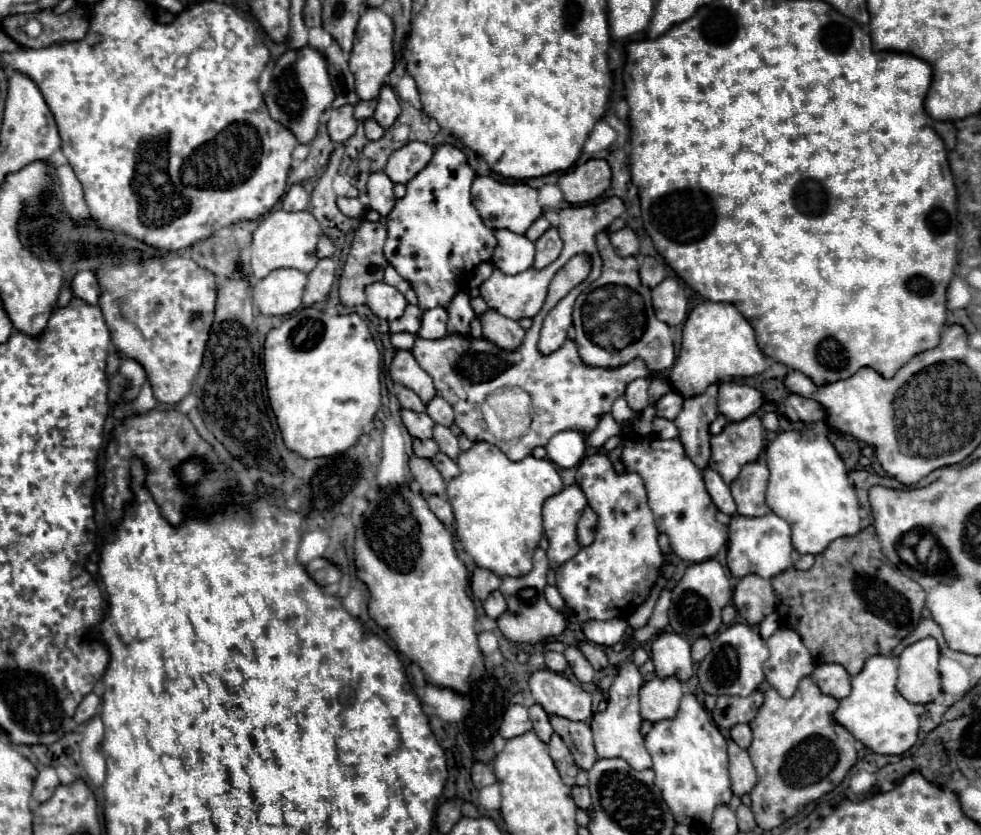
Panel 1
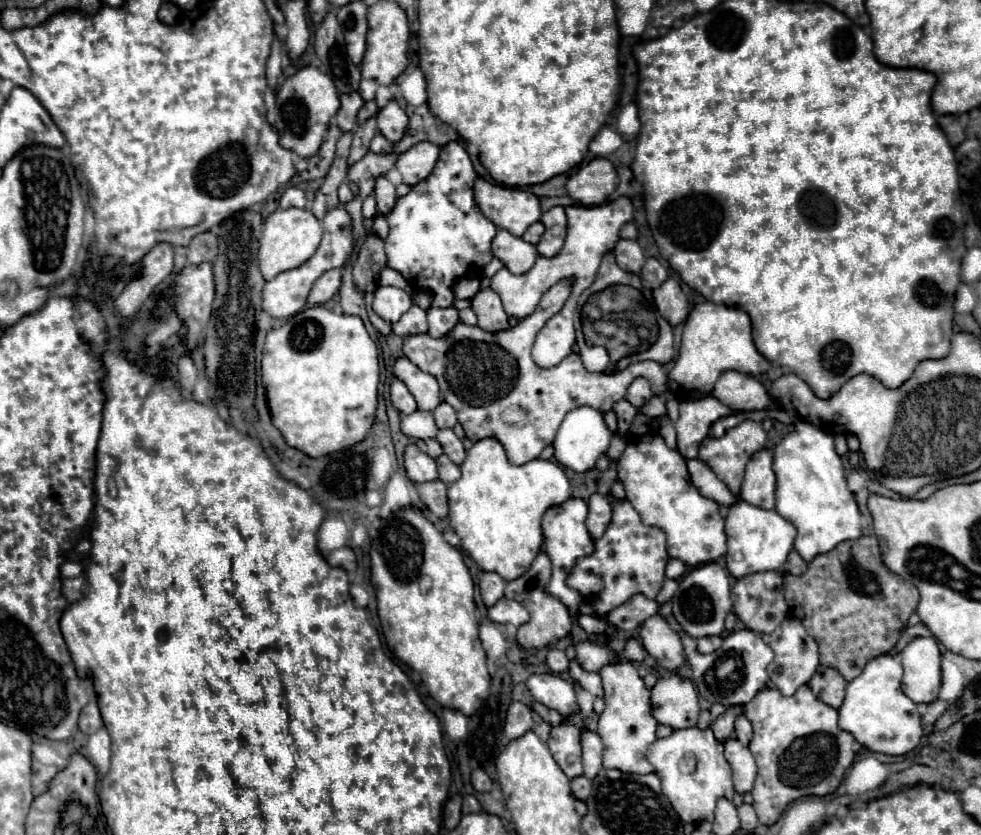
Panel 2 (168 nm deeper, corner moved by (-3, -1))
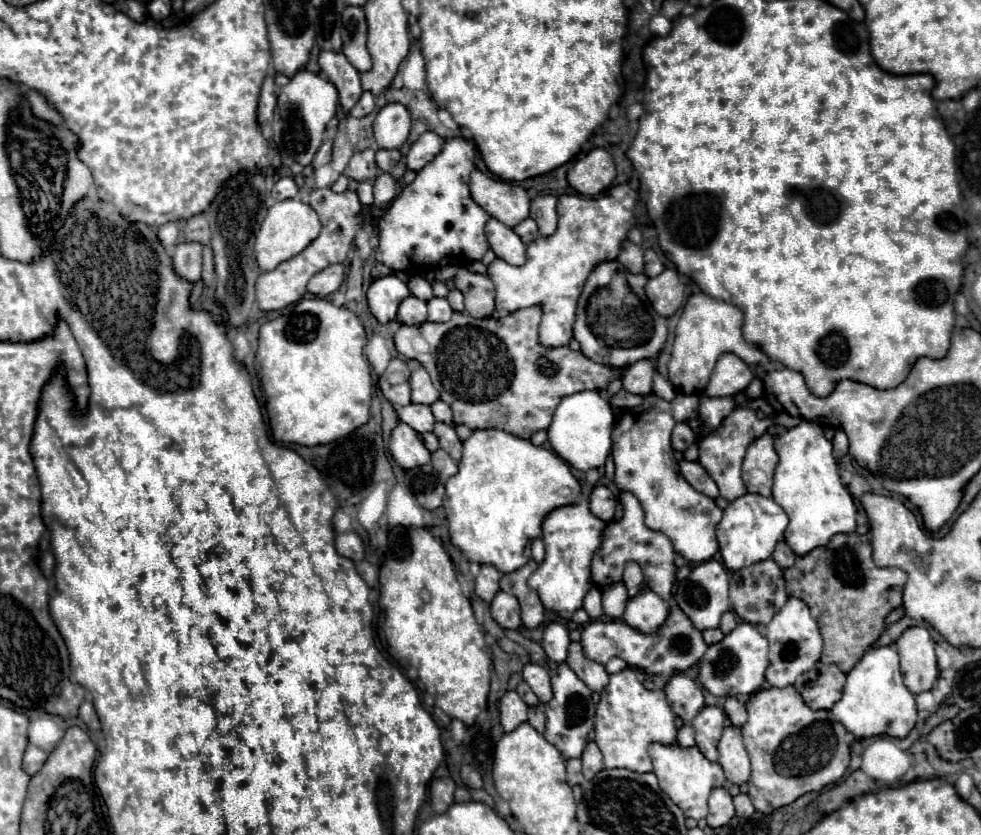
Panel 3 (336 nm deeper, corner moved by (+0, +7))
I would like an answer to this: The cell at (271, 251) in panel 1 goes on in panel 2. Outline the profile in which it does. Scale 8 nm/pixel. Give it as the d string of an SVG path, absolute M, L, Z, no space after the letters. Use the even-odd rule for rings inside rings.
M287 208L287 210L275 210L263 224L263 236L259 246L259 268L263 272L265 280L273 280L279 272L297 268L305 264L317 250L321 242L321 222L309 212L299 208Z

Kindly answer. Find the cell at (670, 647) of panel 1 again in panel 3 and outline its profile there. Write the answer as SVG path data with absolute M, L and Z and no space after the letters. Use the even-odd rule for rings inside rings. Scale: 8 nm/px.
M646 582L640 592L628 600L624 622L632 624L632 628L640 628L640 632L656 632L656 628L668 616L668 602L664 602Z

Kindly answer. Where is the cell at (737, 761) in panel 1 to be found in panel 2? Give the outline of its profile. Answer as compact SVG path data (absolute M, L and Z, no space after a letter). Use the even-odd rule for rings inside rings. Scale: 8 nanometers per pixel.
M727 738L725 740L725 758L733 768L735 792L739 792L739 794L751 792L753 784L755 784L755 776L757 776L757 764L755 764L755 758L749 752L749 748L739 744L737 738Z

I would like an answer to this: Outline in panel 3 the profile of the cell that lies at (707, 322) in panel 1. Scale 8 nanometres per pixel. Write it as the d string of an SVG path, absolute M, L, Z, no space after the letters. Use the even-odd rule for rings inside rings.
M702 292L688 298L676 326L676 340L672 346L672 358L668 362L668 380L678 392L700 394L708 384L708 378L712 374L718 356L724 352L740 356L746 364L760 362L762 352L756 346L746 344L742 338L742 320L744 314L732 304L710 298Z

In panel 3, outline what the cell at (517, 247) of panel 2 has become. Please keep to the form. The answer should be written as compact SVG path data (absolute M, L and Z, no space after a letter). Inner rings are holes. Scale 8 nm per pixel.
M490 218L486 224L486 238L490 242L490 248L498 258L512 266L522 266L526 262L526 246L516 236L512 228L506 224L500 224L496 218Z

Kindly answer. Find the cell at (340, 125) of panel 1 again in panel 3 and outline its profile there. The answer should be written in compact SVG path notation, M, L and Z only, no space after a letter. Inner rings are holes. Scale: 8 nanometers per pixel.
M322 50L318 56L318 64L320 64L320 70L328 76L328 80L336 86L340 94L340 104L348 112L362 96L360 74L356 72L356 68L352 68L352 64L346 60L342 52Z

